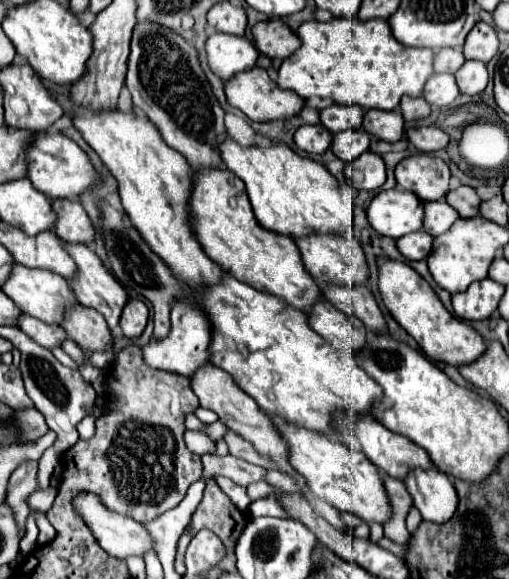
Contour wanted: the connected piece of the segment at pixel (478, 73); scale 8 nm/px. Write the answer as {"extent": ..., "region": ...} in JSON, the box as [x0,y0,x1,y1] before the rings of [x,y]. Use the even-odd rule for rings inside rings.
{"extent":[454,61,488,95],"region":[[[466,61],[456,71],[454,77],[460,87],[460,93],[464,95],[478,95],[486,89],[486,83],[488,83],[488,71],[482,61]]]}

